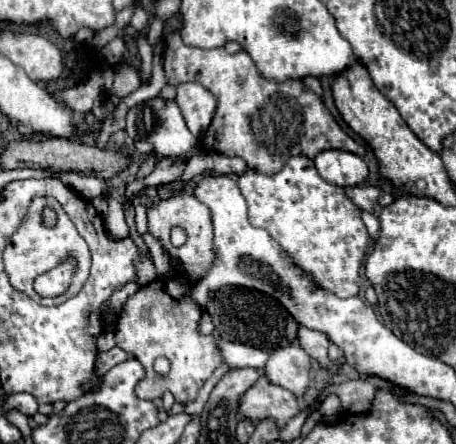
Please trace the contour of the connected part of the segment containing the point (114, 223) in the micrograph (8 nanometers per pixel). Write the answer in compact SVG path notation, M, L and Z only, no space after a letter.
M104 191L104 197L108 201L108 217L104 219L106 223L106 229L108 233L114 237L114 239L122 239L124 235L128 235L128 225L124 221L124 211L122 211L122 203L118 203L114 197L108 195L108 191Z

